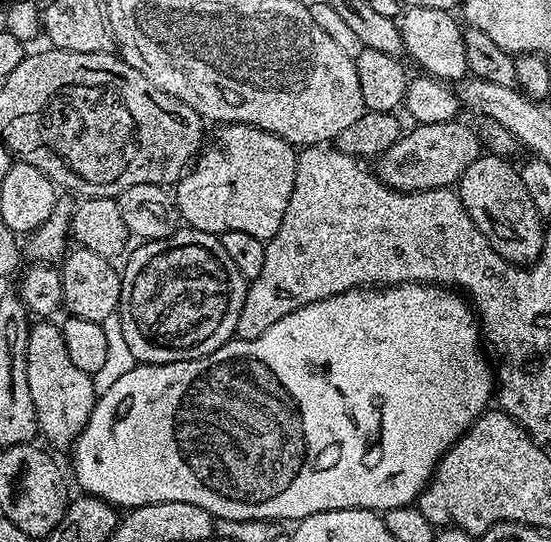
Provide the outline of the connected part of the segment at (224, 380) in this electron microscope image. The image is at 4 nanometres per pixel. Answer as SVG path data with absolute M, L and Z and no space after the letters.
M405 282L399 286L345 290L301 306L296 312L284 316L284 320L276 320L276 324L272 324L264 336L256 336L256 340L235 337L216 348L216 352L187 362L169 362L159 366L135 364L132 372L120 376L108 392L97 395L92 416L72 447L74 478L82 489L79 491L92 498L102 498L115 508L180 500L184 504L197 504L215 520L301 520L329 510L385 512L409 506L417 503L419 494L433 478L438 462L450 445L458 441L474 419L482 417L491 405L489 402L492 402L496 390L496 374L485 353L475 311L471 303L453 289L424 282Z

